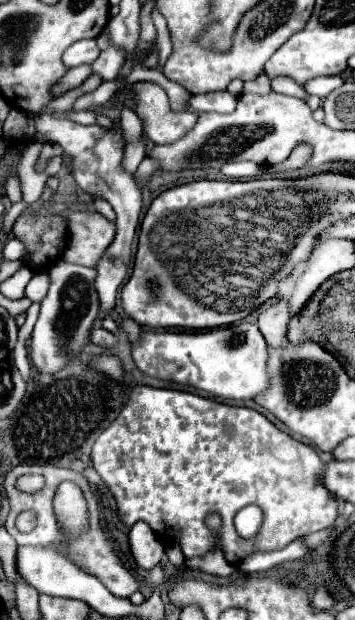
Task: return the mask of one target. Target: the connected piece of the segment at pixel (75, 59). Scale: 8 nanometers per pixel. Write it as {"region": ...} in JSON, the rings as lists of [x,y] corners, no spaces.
{"region":[[[93,38],[91,40],[79,40],[65,50],[63,64],[67,68],[75,68],[75,66],[81,66],[81,64],[93,64],[93,60],[97,60],[99,52],[101,50],[97,48],[97,42]]]}

